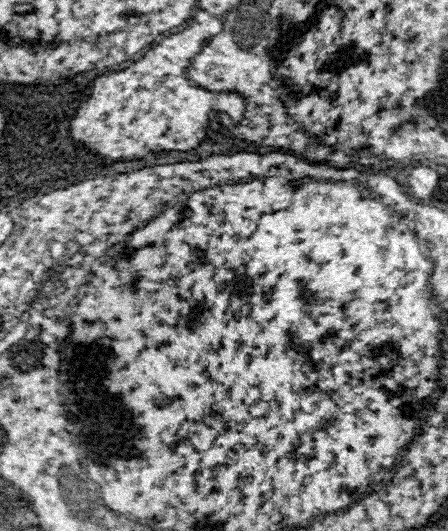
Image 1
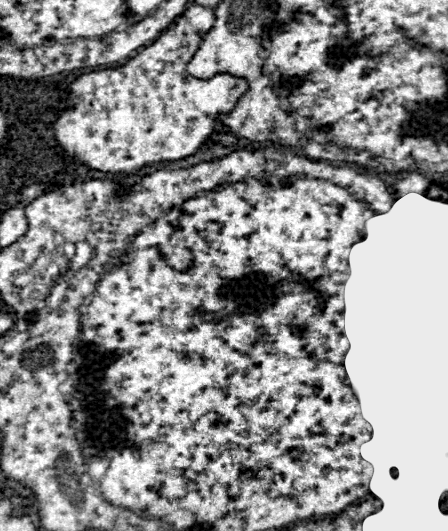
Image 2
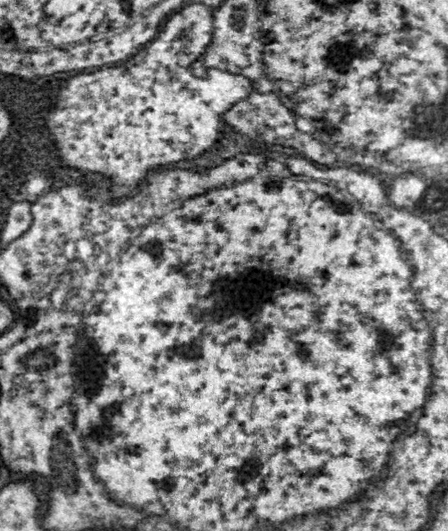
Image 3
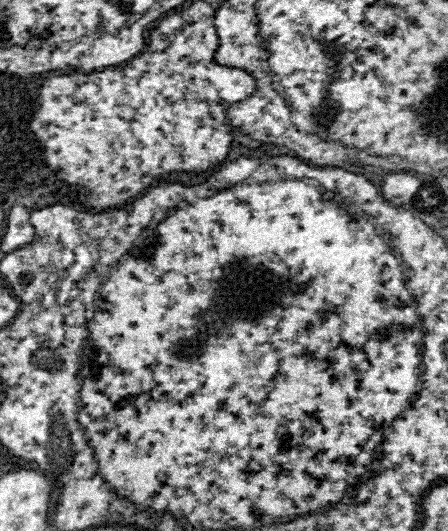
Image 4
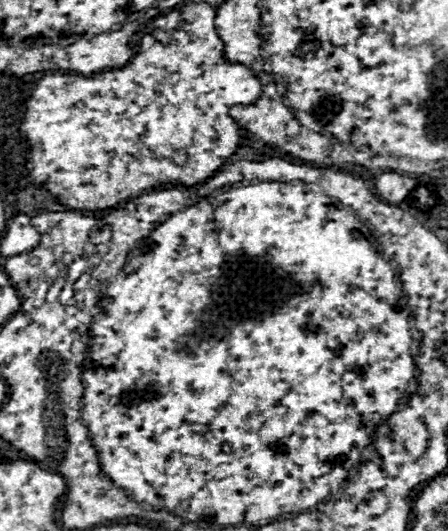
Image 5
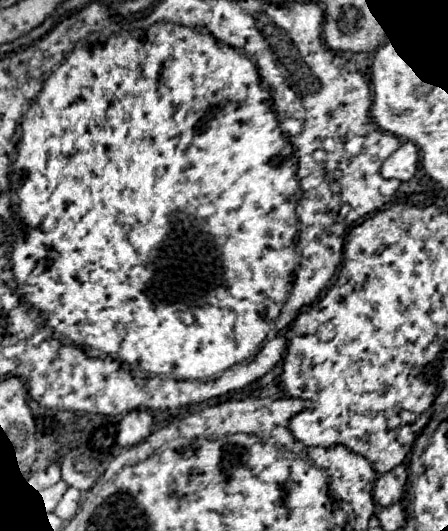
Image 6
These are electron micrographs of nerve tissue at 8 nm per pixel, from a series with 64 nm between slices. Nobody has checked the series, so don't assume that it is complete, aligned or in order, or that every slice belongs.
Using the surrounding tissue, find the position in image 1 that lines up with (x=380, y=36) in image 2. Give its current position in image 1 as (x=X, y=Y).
(x=373, y=33)

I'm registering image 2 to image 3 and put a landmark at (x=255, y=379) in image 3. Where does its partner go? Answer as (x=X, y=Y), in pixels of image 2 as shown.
(x=261, y=380)

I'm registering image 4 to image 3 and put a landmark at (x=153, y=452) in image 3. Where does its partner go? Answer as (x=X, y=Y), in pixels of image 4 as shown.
(x=150, y=450)

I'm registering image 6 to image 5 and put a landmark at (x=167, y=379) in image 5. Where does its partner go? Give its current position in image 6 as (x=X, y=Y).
(x=193, y=146)

